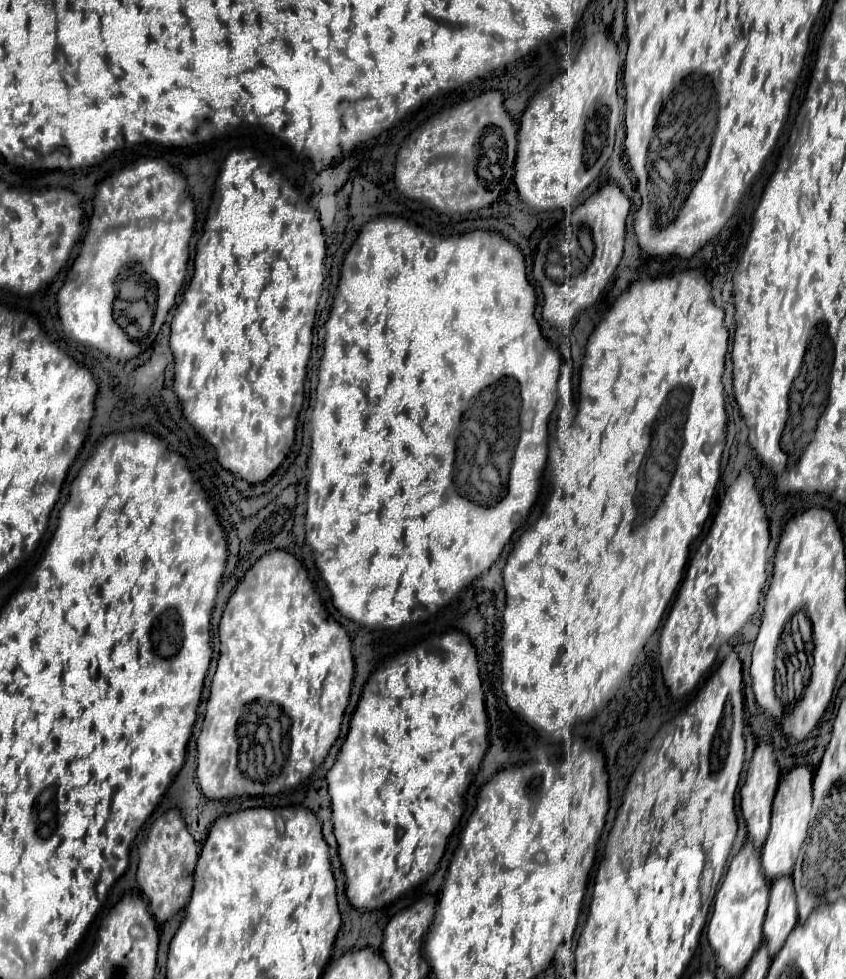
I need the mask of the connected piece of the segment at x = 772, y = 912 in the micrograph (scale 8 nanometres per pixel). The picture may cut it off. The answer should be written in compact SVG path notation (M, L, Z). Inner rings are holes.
M783 876L771 882L769 908L767 908L767 916L763 924L763 934L765 934L771 958L781 950L795 922L797 920L795 920L793 880L789 876Z

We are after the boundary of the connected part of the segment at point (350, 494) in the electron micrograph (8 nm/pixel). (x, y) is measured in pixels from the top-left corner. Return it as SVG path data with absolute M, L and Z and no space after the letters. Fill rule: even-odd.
M395 216L375 218L363 226L357 240L349 248L349 252L343 260L343 266L339 266L337 275L340 274L340 269L341 278L339 278L337 294L333 300L329 320L325 322L327 334L324 332L321 339L317 332L313 332L313 345L305 382L305 398L297 422L296 434L303 432L303 439L296 461L290 472L285 474L278 485L266 495L248 499L241 497L236 488L233 488L233 492L231 490L228 492L231 501L242 516L253 516L273 501L289 484L294 484L297 490L295 510L301 510L299 504L303 502L303 510L306 510L307 513L305 514L305 532L307 532L305 540L315 550L313 552L315 564L331 590L335 608L341 612L341 616L353 620L361 626L367 626L367 628L375 628L375 630L399 628L401 624L415 622L419 618L427 618L427 616L435 614L441 606L449 604L459 594L459 590L465 588L473 578L487 572L491 568L491 564L503 552L505 544L511 540L511 534L517 530L517 520L519 520L520 526L526 521L531 506L537 498L539 478L541 478L541 472L547 462L547 422L549 422L549 414L557 402L557 376L559 376L562 357L560 352L557 352L557 349L544 336L541 336L539 324L533 316L537 298L535 298L533 286L527 282L527 270L525 270L525 260L523 260L521 250L517 250L507 238L503 238L495 230L473 230L473 232L459 234L459 236L439 238L423 228L411 226L403 218L395 218ZM501 376L513 376L521 384L521 404L527 406L527 414L523 416L523 422L521 422L521 432L519 432L519 420L511 420L511 428L509 428L509 422L505 426L505 424L501 424L501 418L495 420L495 416L491 416L491 420L487 418L487 434L469 434L469 432L465 432L465 430L469 430L469 426L457 428L461 414L467 408L467 402L477 392L481 392L485 386L499 380ZM455 434L461 434L461 440L465 440L465 458L461 458L461 462L457 462L457 464L465 466L465 472L471 476L469 478L471 486L463 486L463 470L453 470ZM517 442L519 442L519 472L509 472L507 494L505 494L503 450L505 452L513 450L513 446Z

